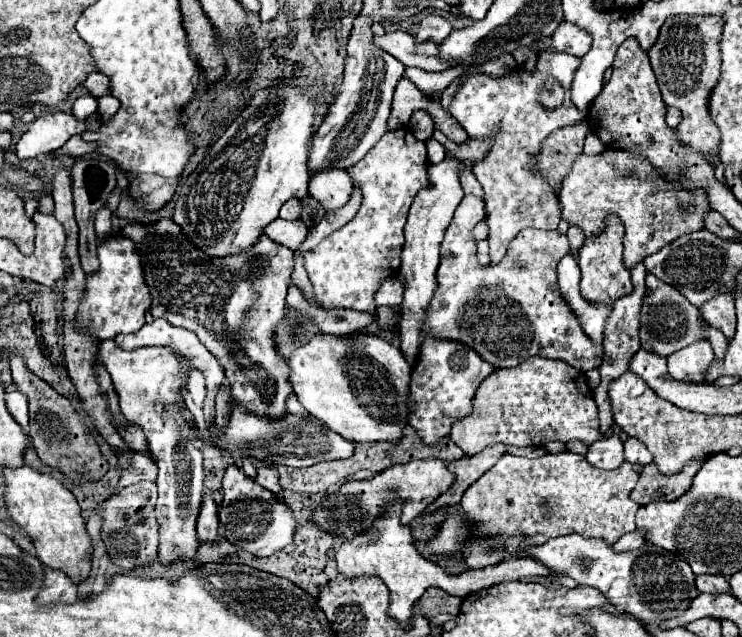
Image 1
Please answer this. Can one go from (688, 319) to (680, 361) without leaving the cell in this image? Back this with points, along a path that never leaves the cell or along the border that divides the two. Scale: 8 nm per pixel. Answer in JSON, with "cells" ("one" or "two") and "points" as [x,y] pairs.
{"cells":"two","points":[[667,357],[671,357],[675,352],[686,348],[689,344],[694,344],[699,340],[707,340],[713,347],[716,359]]}

